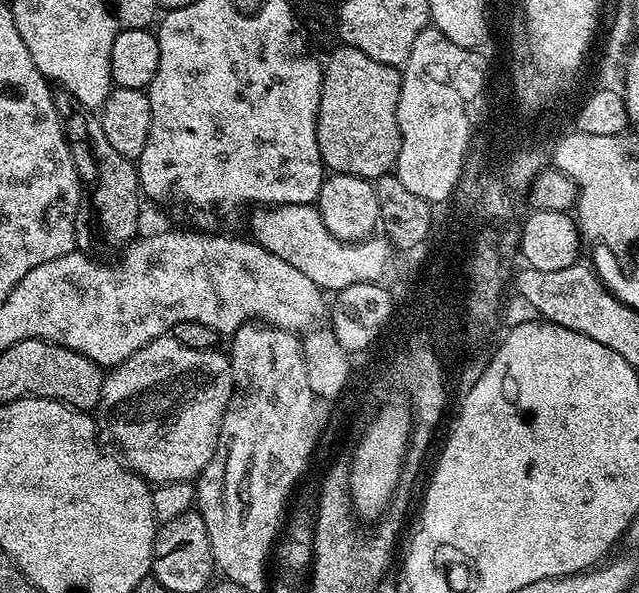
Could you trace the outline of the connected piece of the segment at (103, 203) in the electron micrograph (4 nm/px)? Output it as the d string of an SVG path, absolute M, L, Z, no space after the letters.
M56 89L54 95L55 107L63 117L63 130L67 133L69 152L79 173L81 197L75 217L76 247L92 256L114 255L126 248L140 233L139 171L132 159L121 156L121 152L117 152L113 144L109 144L109 136L98 113L81 108L68 90Z

